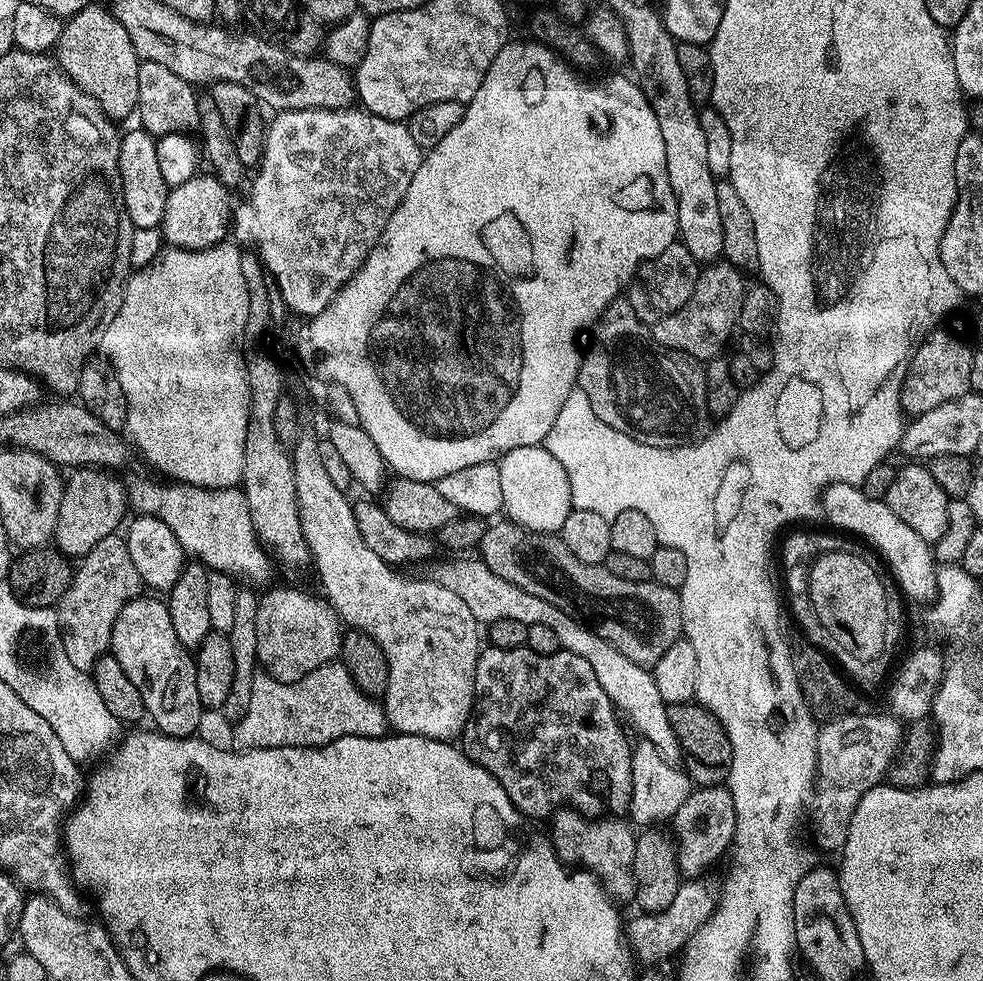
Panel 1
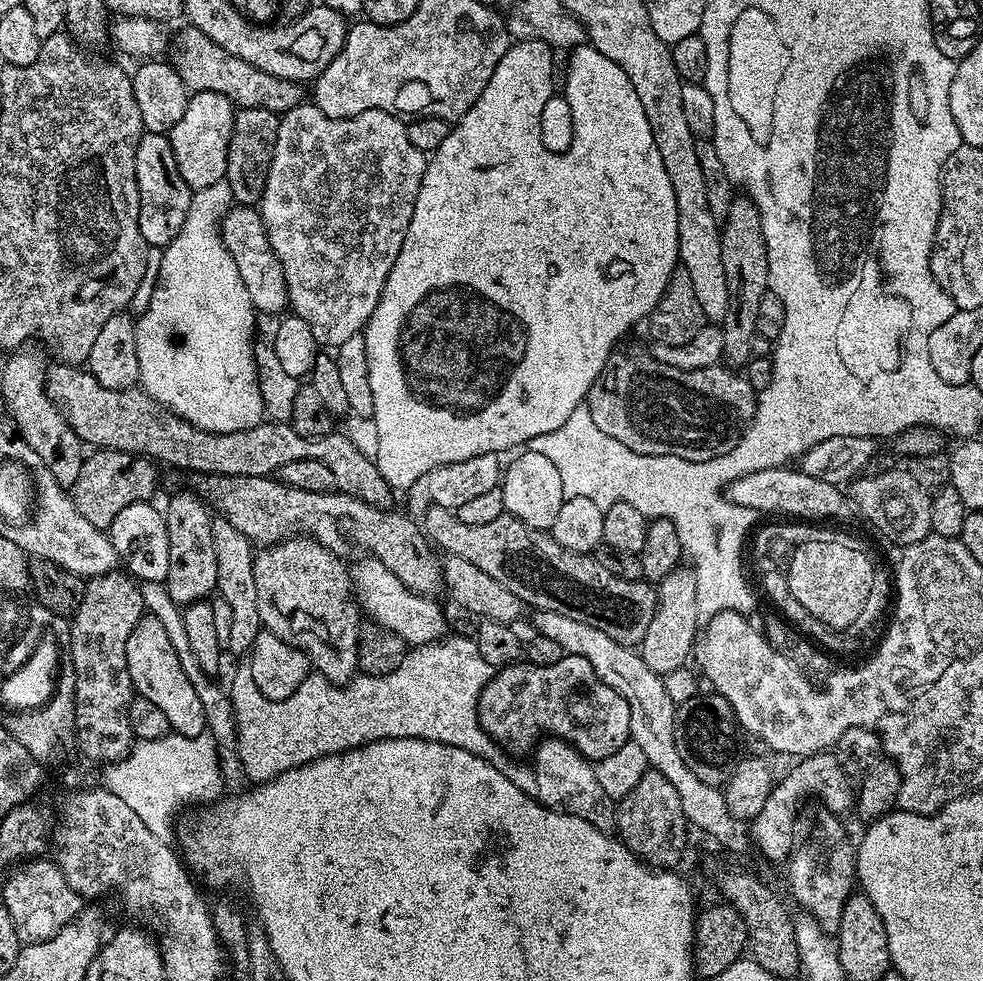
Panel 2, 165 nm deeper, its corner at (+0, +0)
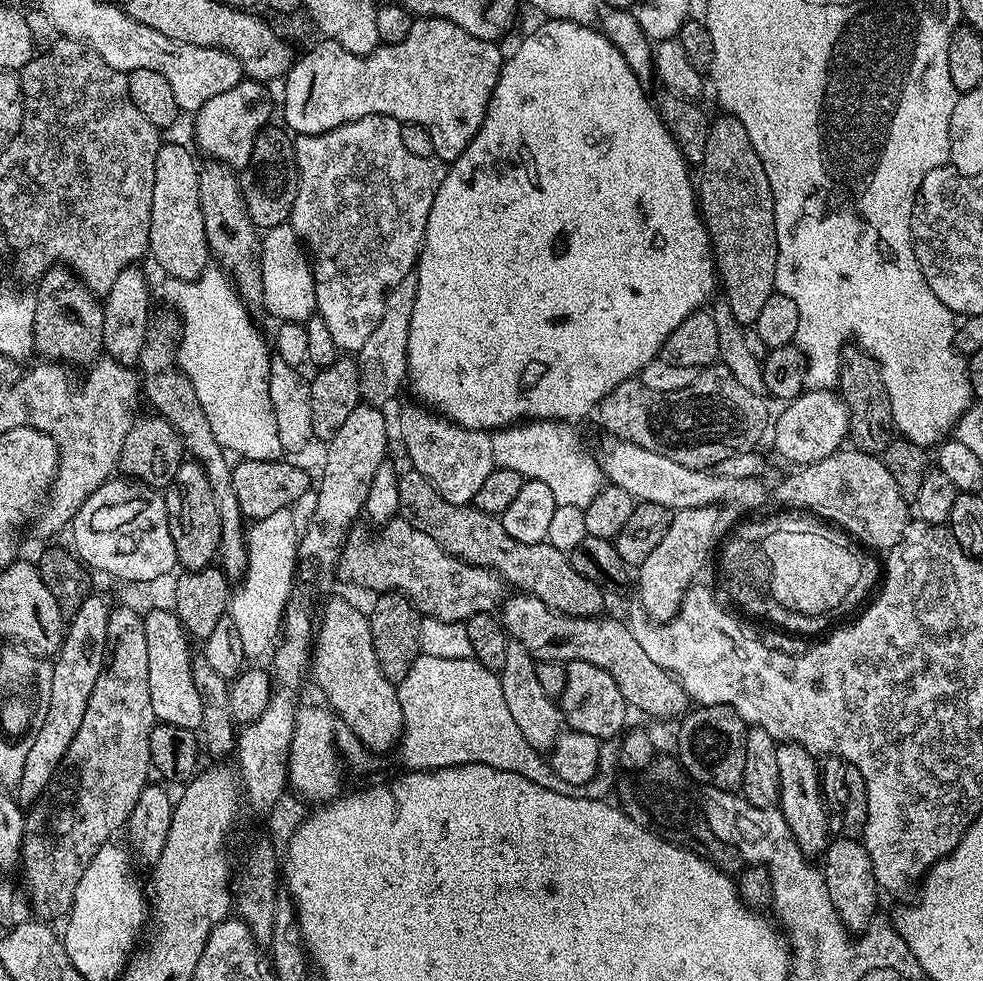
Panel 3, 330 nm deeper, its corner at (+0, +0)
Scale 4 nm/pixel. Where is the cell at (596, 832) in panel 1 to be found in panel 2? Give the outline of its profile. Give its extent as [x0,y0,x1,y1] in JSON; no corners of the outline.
[534,736,618,833]

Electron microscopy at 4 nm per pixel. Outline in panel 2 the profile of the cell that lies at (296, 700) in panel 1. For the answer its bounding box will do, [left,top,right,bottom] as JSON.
[230,636,535,796]

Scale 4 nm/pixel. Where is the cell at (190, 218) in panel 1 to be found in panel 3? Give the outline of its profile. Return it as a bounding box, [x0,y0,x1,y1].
[260,223,316,321]

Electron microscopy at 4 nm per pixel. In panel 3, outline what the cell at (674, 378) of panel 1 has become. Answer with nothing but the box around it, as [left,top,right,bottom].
[598,363,761,470]

